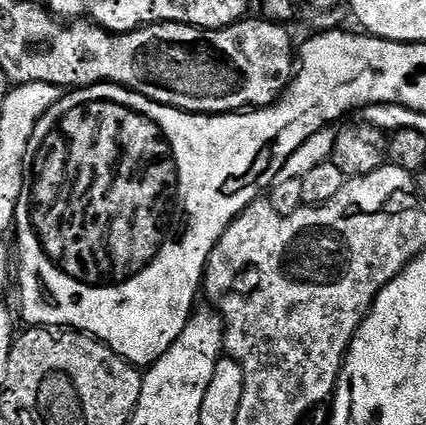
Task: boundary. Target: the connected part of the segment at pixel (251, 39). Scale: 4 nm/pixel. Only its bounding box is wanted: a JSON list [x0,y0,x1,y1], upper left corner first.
[185,18,295,114]

